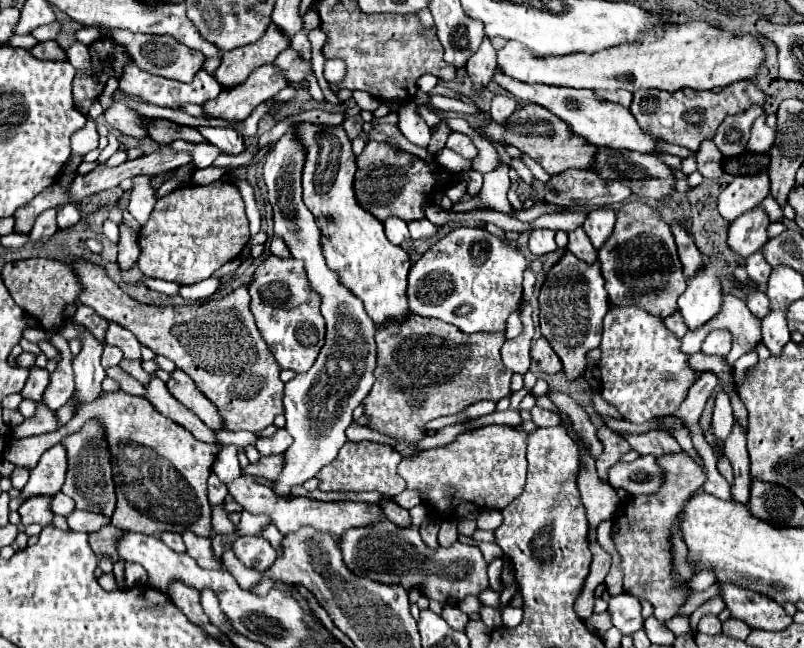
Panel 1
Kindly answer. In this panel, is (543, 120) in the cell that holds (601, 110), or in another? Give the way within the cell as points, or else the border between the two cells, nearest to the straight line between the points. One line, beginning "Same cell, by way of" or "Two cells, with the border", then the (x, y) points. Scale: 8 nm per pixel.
Two cells, with the border (522, 104), (532, 103), (543, 106), (552, 114), (564, 120), (574, 131), (574, 134), (586, 138), (597, 149)

